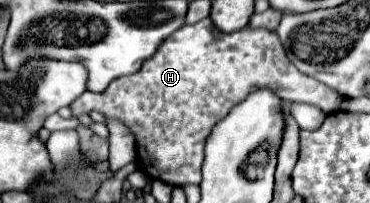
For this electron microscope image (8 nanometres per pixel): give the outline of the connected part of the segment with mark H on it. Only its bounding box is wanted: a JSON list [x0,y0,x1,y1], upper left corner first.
[70,19,342,187]

